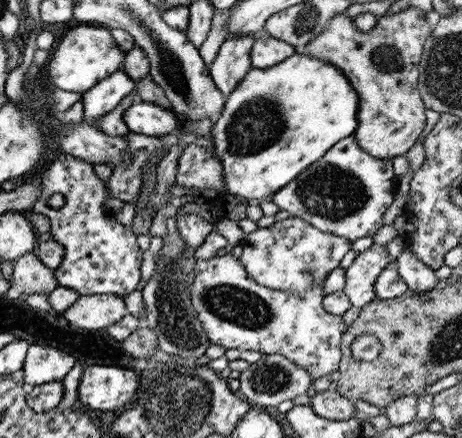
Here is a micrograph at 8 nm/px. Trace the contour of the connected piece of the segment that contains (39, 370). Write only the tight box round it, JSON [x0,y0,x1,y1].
[22,343,75,386]

